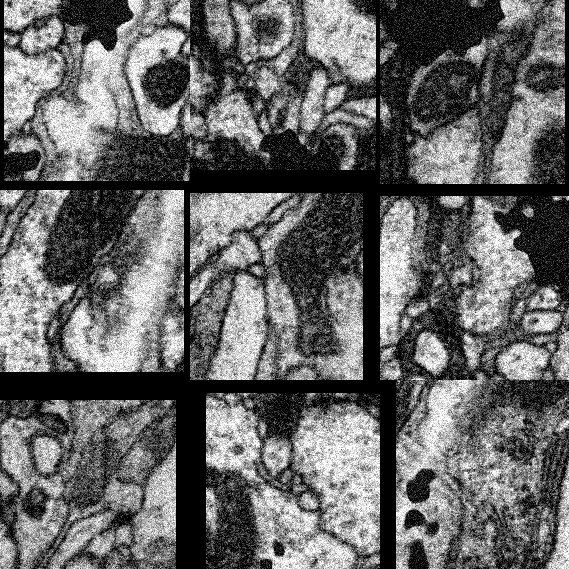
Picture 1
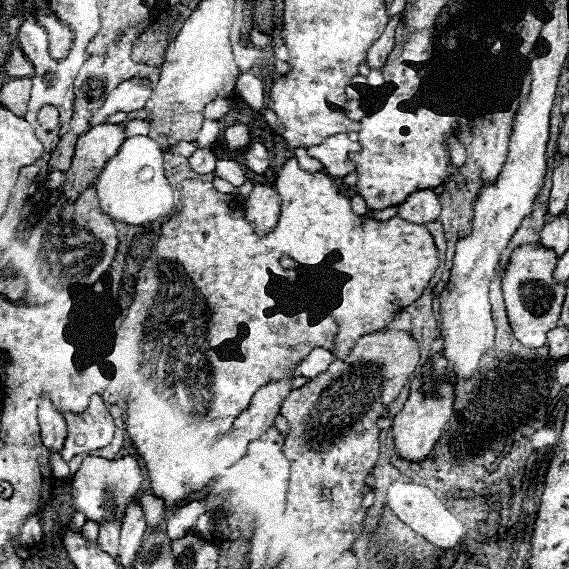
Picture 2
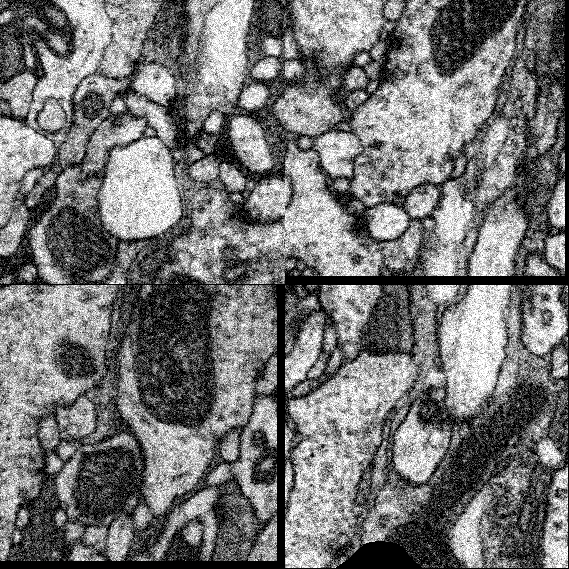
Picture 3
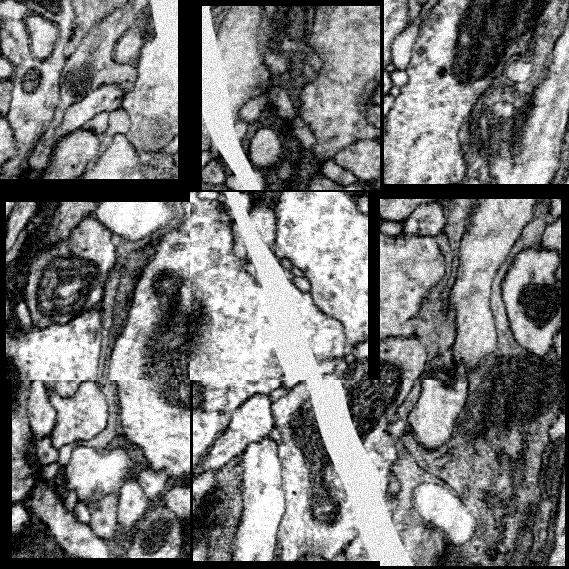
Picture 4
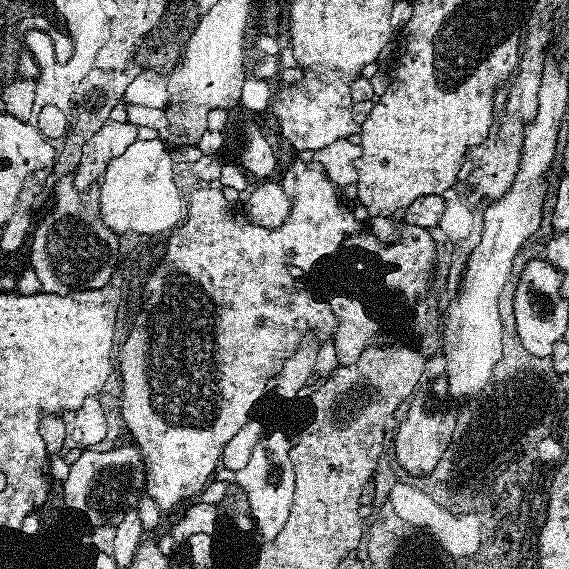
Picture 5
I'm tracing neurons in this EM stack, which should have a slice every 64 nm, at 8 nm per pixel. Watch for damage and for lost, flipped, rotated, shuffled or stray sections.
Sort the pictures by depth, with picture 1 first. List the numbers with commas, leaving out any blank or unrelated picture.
1, 4, 2, 5, 3

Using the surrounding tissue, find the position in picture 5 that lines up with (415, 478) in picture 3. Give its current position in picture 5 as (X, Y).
(417, 479)

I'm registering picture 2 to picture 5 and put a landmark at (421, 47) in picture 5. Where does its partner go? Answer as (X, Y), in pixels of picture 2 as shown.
(416, 41)

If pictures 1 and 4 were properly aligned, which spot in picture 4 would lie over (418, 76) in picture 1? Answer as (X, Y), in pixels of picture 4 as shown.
(37, 278)

